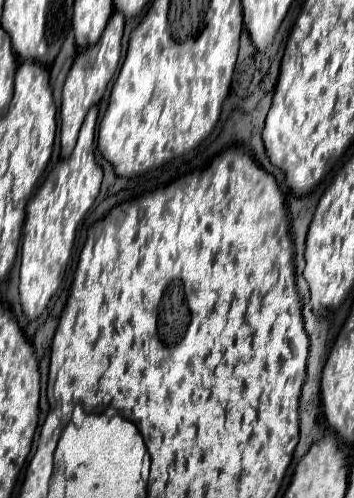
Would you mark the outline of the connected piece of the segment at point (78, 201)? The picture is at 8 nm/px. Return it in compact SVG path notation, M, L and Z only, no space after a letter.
M92 107L80 129L78 143L70 159L60 161L44 179L42 187L30 199L26 207L26 223L22 231L22 267L20 267L20 303L24 315L34 321L48 305L52 295L58 291L62 271L72 255L78 223L84 219L94 199L100 193L102 167L94 161L94 129L98 109Z

